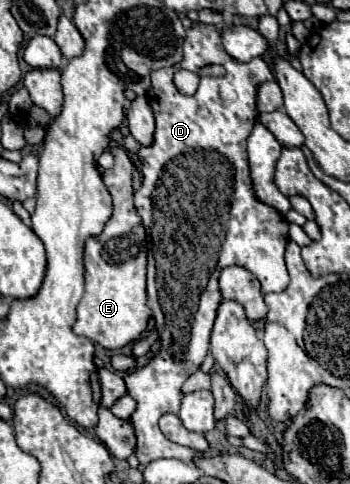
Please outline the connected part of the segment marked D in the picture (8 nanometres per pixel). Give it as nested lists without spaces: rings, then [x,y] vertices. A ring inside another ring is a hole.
[[[193,23],[191,29],[187,29],[187,37],[185,37],[185,43],[183,43],[183,61],[173,65],[173,67],[163,67],[163,69],[157,69],[153,71],[151,75],[151,87],[147,91],[147,99],[149,99],[149,105],[153,107],[153,113],[155,113],[155,135],[153,135],[153,143],[149,147],[141,147],[137,151],[139,155],[139,161],[141,161],[141,173],[143,173],[143,183],[139,187],[139,191],[135,193],[135,207],[137,207],[137,213],[141,215],[143,219],[143,227],[149,235],[149,241],[151,241],[151,249],[149,249],[149,265],[147,265],[147,295],[149,295],[149,307],[153,311],[153,317],[155,317],[155,323],[157,323],[157,329],[161,333],[161,351],[143,367],[143,369],[133,369],[125,375],[125,383],[127,383],[127,389],[129,389],[129,395],[137,401],[137,409],[135,413],[131,415],[131,423],[135,427],[135,435],[137,435],[137,457],[141,461],[141,465],[147,465],[149,461],[155,461],[155,459],[161,459],[161,457],[175,457],[179,461],[185,461],[185,463],[191,463],[191,459],[199,453],[193,453],[191,449],[187,447],[181,447],[169,439],[165,439],[165,435],[161,433],[157,421],[161,415],[165,413],[177,413],[179,411],[179,403],[181,403],[181,385],[185,383],[185,379],[189,375],[193,375],[199,365],[203,363],[207,351],[209,351],[209,339],[211,339],[211,331],[213,331],[213,319],[217,317],[217,307],[221,305],[221,291],[219,291],[219,285],[217,285],[217,279],[219,279],[219,273],[223,267],[229,267],[229,265],[241,265],[245,269],[249,269],[259,281],[261,281],[261,291],[263,293],[273,293],[273,291],[283,291],[287,285],[289,285],[289,273],[287,273],[287,267],[285,267],[285,247],[289,240],[289,223],[275,207],[259,201],[255,197],[255,191],[253,191],[253,183],[251,183],[251,177],[249,177],[249,161],[247,161],[247,139],[249,139],[249,131],[253,129],[255,125],[255,119],[259,117],[259,111],[257,111],[257,91],[259,91],[259,85],[265,83],[265,81],[271,81],[273,79],[273,71],[269,67],[269,61],[265,57],[257,57],[257,59],[251,59],[249,63],[237,63],[235,59],[229,59],[229,55],[225,55],[225,51],[221,51],[221,31],[219,27],[215,25],[205,25],[205,23]],[[209,63],[219,63],[227,69],[227,73],[223,77],[205,77],[201,75],[201,81],[199,81],[199,89],[193,97],[185,97],[181,95],[175,85],[173,85],[173,73],[177,69],[187,69],[187,71],[199,71],[203,65],[209,65]]]

